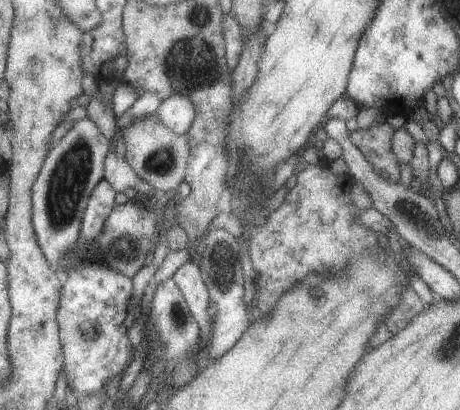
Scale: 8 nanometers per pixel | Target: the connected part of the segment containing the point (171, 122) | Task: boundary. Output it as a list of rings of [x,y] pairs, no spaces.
[[[173,93],[161,103],[157,115],[175,132],[187,135],[197,118],[196,110],[191,98],[181,93]]]

